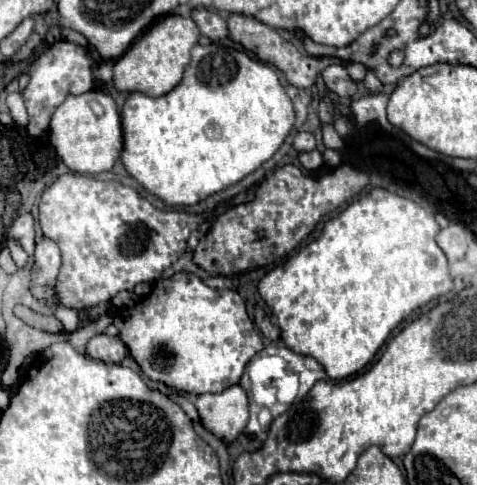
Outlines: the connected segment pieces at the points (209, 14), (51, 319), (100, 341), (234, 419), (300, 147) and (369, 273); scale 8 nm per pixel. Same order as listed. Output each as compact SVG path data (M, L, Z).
M196 7L196 9L192 9L192 19L198 25L200 33L206 35L206 37L210 37L212 41L222 39L228 33L226 19L222 15L218 15L216 11L208 11L204 7Z
M16 305L14 307L14 315L18 319L22 319L26 325L34 327L34 329L40 329L40 331L46 331L46 333L60 333L62 331L62 323L54 315L34 313L34 311L30 311L24 305Z
M94 335L86 345L86 353L104 363L120 363L126 357L126 345L118 337Z
M242 385L214 395L200 395L196 407L202 425L226 443L232 443L248 423L248 391Z
M298 133L296 139L294 139L294 149L296 151L312 151L316 149L316 139L312 133Z
M374 187L370 193L352 201L340 215L328 219L320 237L310 241L286 263L274 267L258 283L258 293L268 309L272 307L286 347L318 359L330 379L344 379L362 371L404 317L452 291L448 261L436 243L438 231L440 225L434 215L422 205L382 187Z

